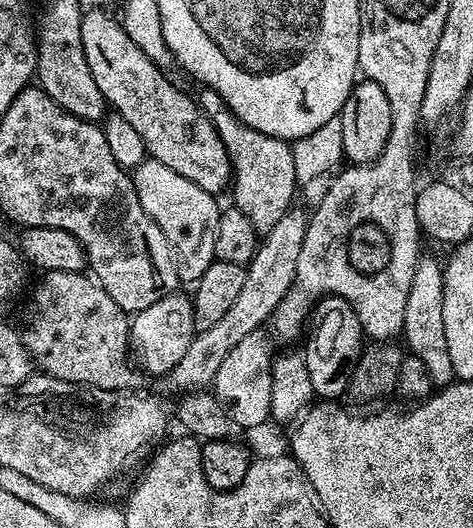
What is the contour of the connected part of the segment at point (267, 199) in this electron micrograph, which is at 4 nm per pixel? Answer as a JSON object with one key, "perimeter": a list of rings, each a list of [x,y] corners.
{"perimeter":[[[206,88],[202,95],[197,95],[196,101],[204,113],[212,120],[218,130],[218,135],[224,140],[224,148],[228,152],[230,162],[234,165],[232,175],[233,205],[260,232],[271,230],[295,205],[294,189],[299,189],[300,183],[296,176],[296,162],[293,159],[293,148],[287,139],[268,136],[264,132],[256,132],[256,128],[248,128],[234,113],[226,107],[226,102],[215,92]]]}

